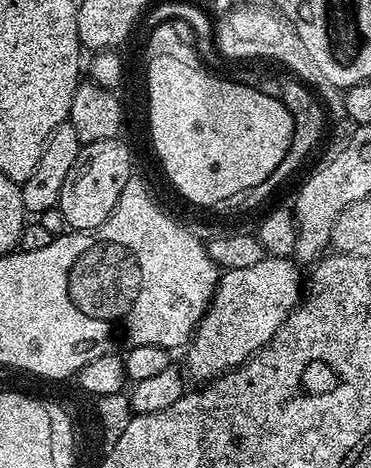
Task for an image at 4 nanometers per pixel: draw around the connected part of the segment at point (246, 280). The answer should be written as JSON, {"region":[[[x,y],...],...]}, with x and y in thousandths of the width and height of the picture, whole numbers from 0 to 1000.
{"region":[[[714,545],[706,560],[663,577],[612,577],[582,605],[582,626],[539,694],[504,737],[504,801],[536,816],[580,814],[585,803],[644,786],[722,737],[771,688],[776,669],[814,639],[814,598],[801,558],[774,547]]]}

